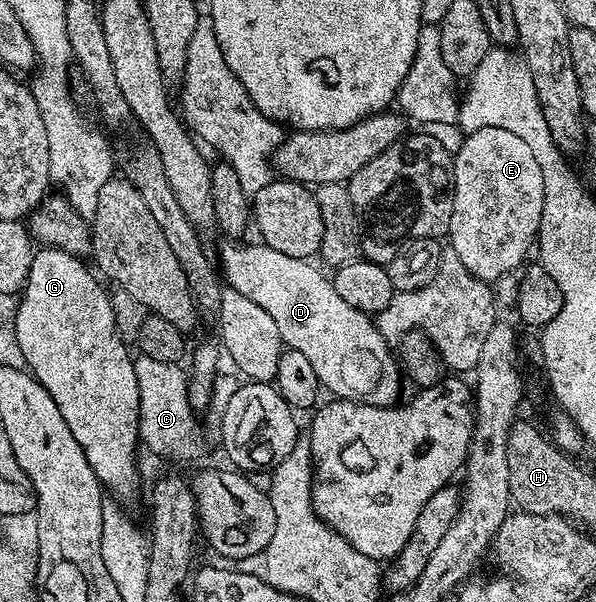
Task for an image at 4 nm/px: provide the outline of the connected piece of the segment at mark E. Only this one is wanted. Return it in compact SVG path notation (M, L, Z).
M489 126L471 131L452 159L452 219L447 233L447 237L452 238L450 248L474 276L483 282L496 284L511 270L519 271L525 265L524 257L531 246L533 249L540 232L543 199L542 168L538 168L538 160L522 136L506 132L506 128Z

